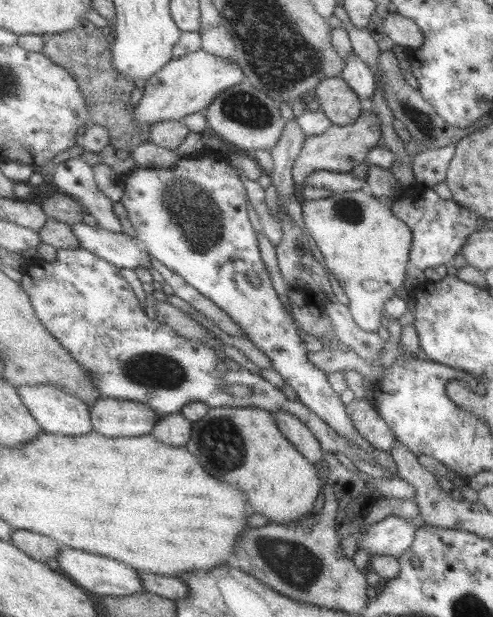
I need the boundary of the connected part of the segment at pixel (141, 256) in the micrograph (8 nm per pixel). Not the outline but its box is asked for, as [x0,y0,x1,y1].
[74,224,151,270]

